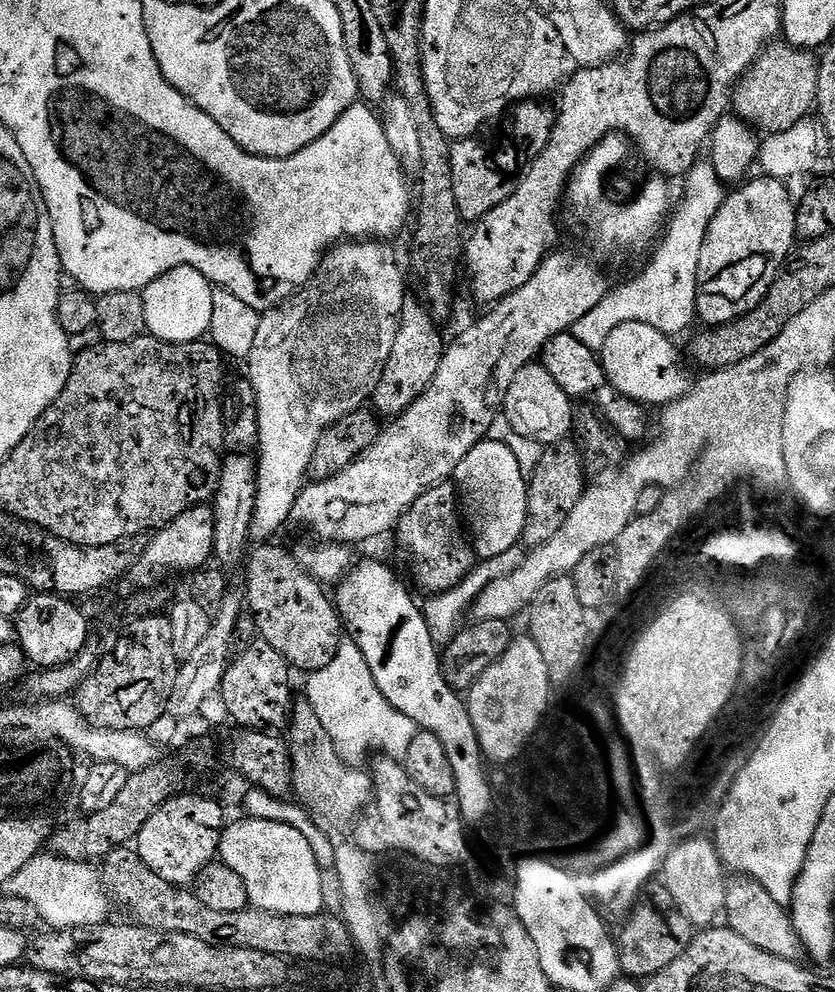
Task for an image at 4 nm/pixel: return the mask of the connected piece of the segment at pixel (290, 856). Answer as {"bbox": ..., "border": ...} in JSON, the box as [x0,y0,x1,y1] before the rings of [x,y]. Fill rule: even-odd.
{"bbox":[218,819,320,918],"border":[[[241,819],[237,824],[229,823],[220,833],[218,856],[234,874],[238,874],[238,878],[242,878],[242,882],[246,882],[249,905],[261,912],[316,918],[320,898],[318,880],[313,878],[313,872],[317,866],[300,868],[300,864],[310,864],[300,862],[300,858],[316,858],[306,836],[298,829],[290,830],[290,825],[282,822]],[[292,872],[296,872],[294,878]]]}

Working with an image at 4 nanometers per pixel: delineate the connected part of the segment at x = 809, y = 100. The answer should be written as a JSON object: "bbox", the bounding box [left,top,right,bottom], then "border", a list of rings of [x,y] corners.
{"bbox":[732,42,817,134],"border":[[[776,42],[765,48],[760,59],[741,77],[739,84],[736,85],[732,96],[732,107],[735,115],[747,124],[751,124],[753,129],[764,134],[790,129],[790,126],[794,126],[800,118],[809,115],[817,103],[817,61],[817,57],[811,51],[803,48],[793,48],[787,42]]]}

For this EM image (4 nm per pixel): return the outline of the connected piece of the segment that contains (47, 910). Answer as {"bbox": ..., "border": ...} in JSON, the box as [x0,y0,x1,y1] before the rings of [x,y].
{"bbox":[2,854,106,930],"border":[[[40,854],[33,857],[6,881],[2,887],[2,892],[8,895],[5,897],[15,898],[31,906],[39,919],[41,916],[48,926],[56,930],[85,928],[91,924],[105,923],[106,916],[103,908],[105,897],[102,895],[101,885],[97,881],[96,885],[94,881],[88,880],[89,865],[84,862],[63,864],[55,859],[52,861],[43,858],[44,856]]]}

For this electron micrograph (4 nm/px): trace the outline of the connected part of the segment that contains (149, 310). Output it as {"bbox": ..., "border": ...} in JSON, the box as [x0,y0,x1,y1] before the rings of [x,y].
{"bbox":[142,266,213,344],"border":[[[178,266],[150,282],[150,286],[142,290],[147,335],[165,340],[167,344],[192,344],[195,340],[204,340],[212,331],[213,287],[212,281],[190,266]]]}

